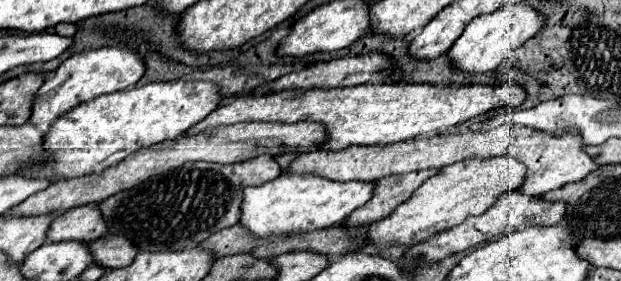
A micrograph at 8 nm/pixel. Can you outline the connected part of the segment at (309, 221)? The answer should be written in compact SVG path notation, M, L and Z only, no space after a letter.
M280 175L278 179L244 189L244 201L242 201L242 215L240 225L250 231L256 237L272 237L272 235L302 235L308 231L318 231L324 227L332 227L336 223L342 223L354 209L362 207L374 191L374 183L366 181L328 181L318 175Z

